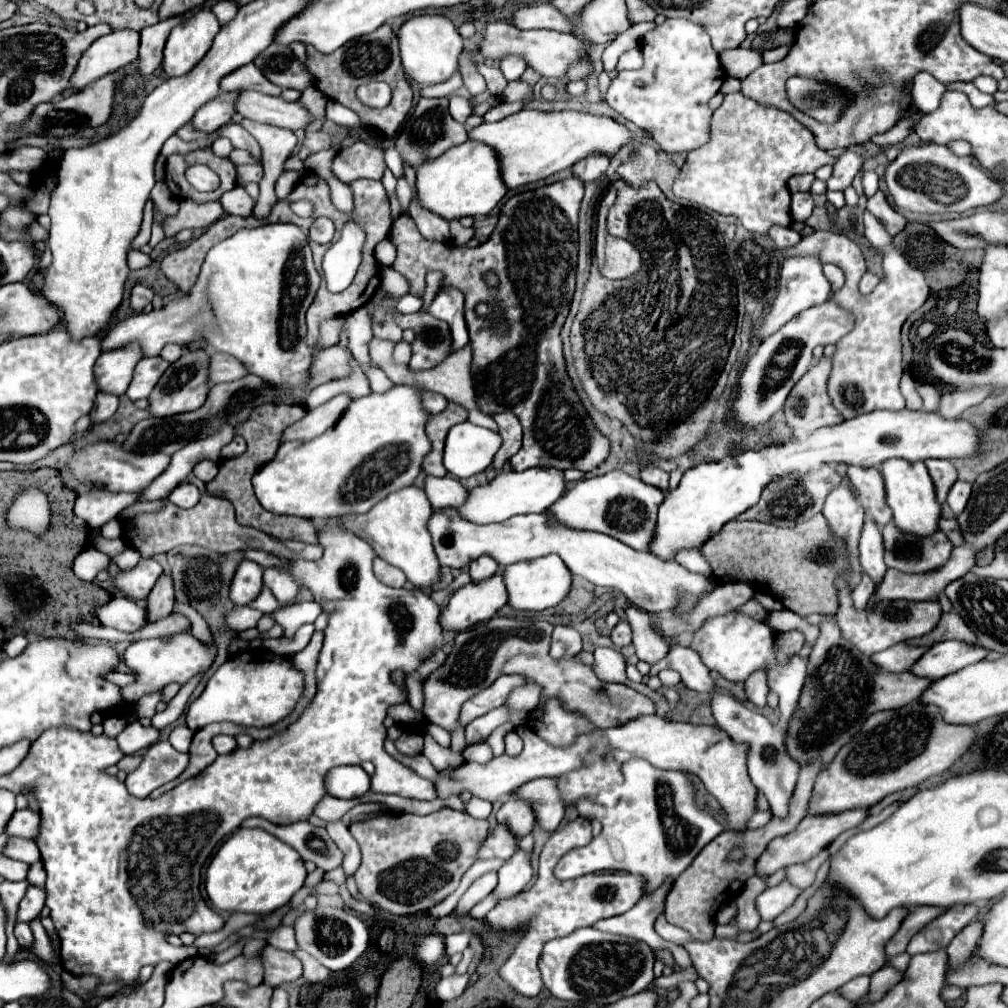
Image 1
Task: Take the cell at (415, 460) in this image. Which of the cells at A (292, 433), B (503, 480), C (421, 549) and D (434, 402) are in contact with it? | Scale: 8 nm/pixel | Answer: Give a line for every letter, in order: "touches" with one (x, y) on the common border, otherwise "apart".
A: touches (324, 431)
B: apart
C: touches (379, 500)
D: touches (423, 404)

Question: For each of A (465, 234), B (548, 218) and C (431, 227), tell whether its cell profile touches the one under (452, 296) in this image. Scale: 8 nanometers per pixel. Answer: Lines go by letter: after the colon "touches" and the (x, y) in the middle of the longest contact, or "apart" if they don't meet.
A: apart
B: touches (464, 307)
C: apart

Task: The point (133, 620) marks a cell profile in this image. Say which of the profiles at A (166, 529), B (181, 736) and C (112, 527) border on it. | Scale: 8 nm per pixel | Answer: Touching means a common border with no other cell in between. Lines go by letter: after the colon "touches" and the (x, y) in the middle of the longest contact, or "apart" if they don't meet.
A: apart
B: apart
C: apart

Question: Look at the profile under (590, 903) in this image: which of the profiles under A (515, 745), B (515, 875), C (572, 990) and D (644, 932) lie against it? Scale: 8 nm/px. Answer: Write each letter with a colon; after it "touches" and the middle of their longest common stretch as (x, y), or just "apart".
A: apart
B: touches (515, 896)
C: touches (552, 939)
D: touches (620, 913)

